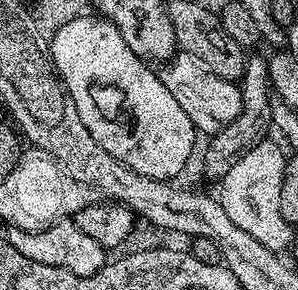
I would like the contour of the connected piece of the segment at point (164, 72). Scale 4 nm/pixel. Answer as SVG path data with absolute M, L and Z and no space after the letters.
M178 51L163 65L166 66L160 69L160 76L164 87L168 87L176 103L180 103L181 109L188 114L188 119L192 119L194 128L199 134L218 133L224 125L229 124L240 115L242 101L239 86L235 82L216 75L216 71L212 71L208 63L196 59L196 55Z

